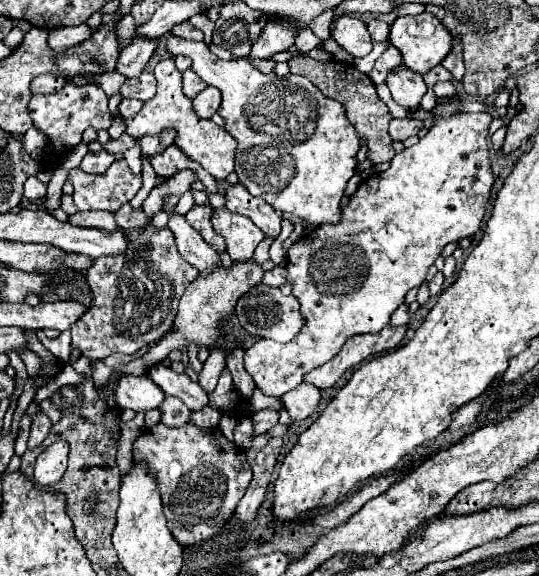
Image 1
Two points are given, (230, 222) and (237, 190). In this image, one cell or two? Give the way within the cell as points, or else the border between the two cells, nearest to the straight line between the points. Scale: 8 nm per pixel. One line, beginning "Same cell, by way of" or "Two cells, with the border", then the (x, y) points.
Two cells, with the border (226, 207), (231, 212), (236, 212), (249, 218), (263, 232), (265, 239)

